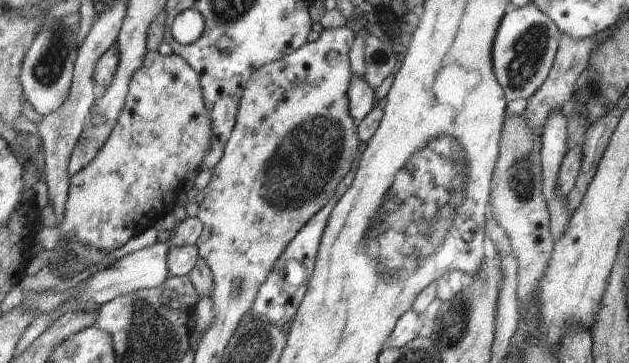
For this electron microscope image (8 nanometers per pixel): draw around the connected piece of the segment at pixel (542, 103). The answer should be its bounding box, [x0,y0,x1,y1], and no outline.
[524,32,607,136]

